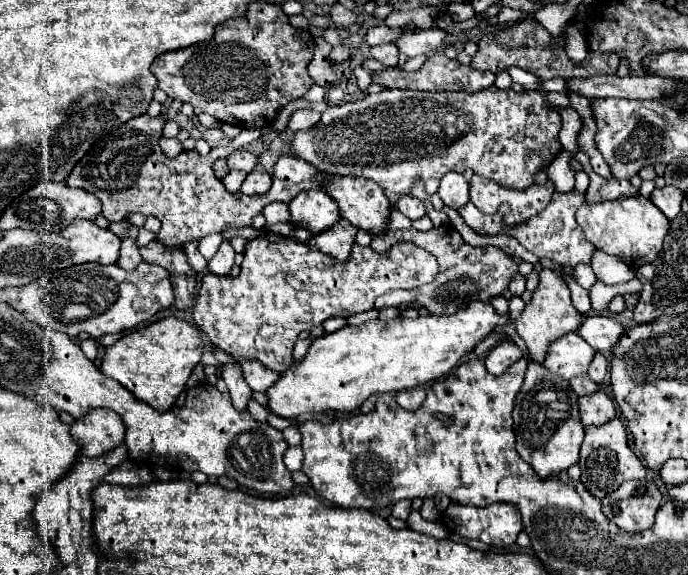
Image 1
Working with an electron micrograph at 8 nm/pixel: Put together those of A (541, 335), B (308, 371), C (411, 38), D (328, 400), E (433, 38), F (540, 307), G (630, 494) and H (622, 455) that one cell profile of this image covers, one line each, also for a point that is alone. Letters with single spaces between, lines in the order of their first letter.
A F
B D
C E
G
H

